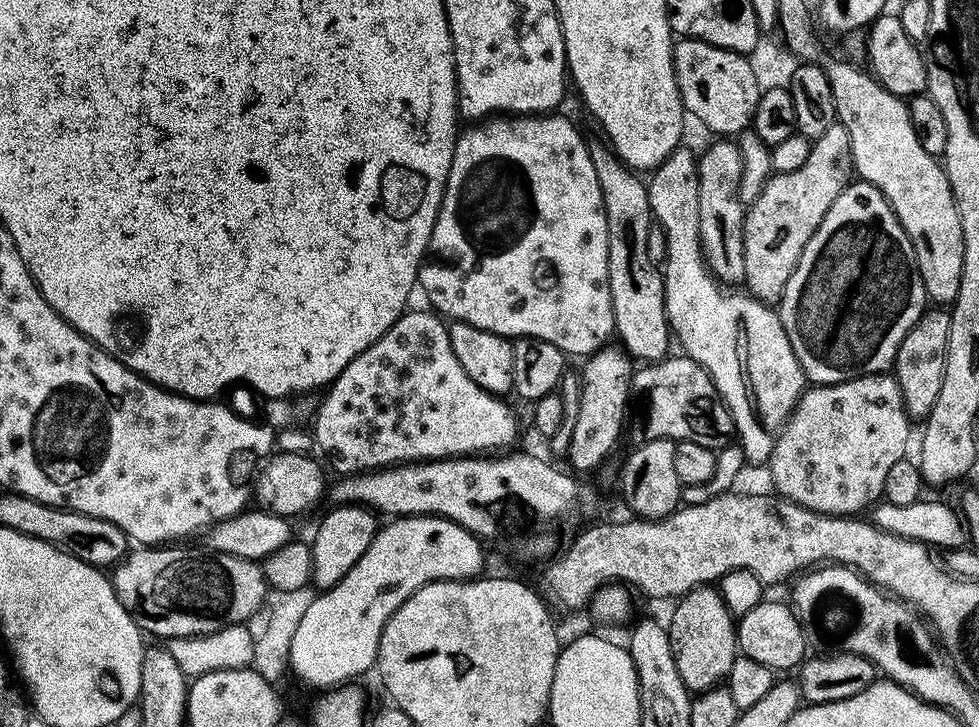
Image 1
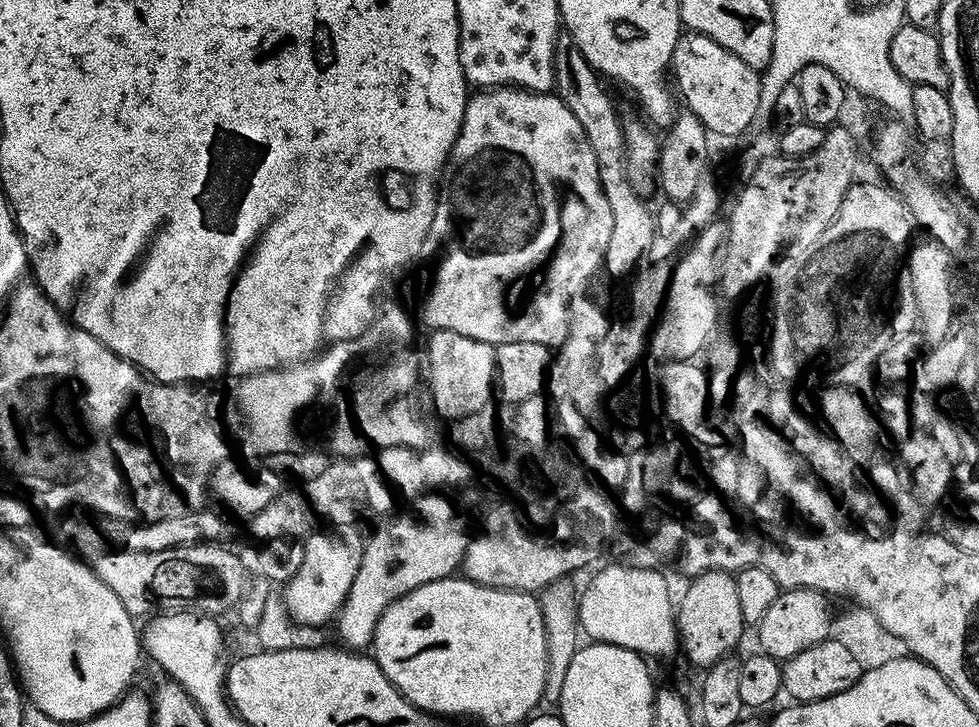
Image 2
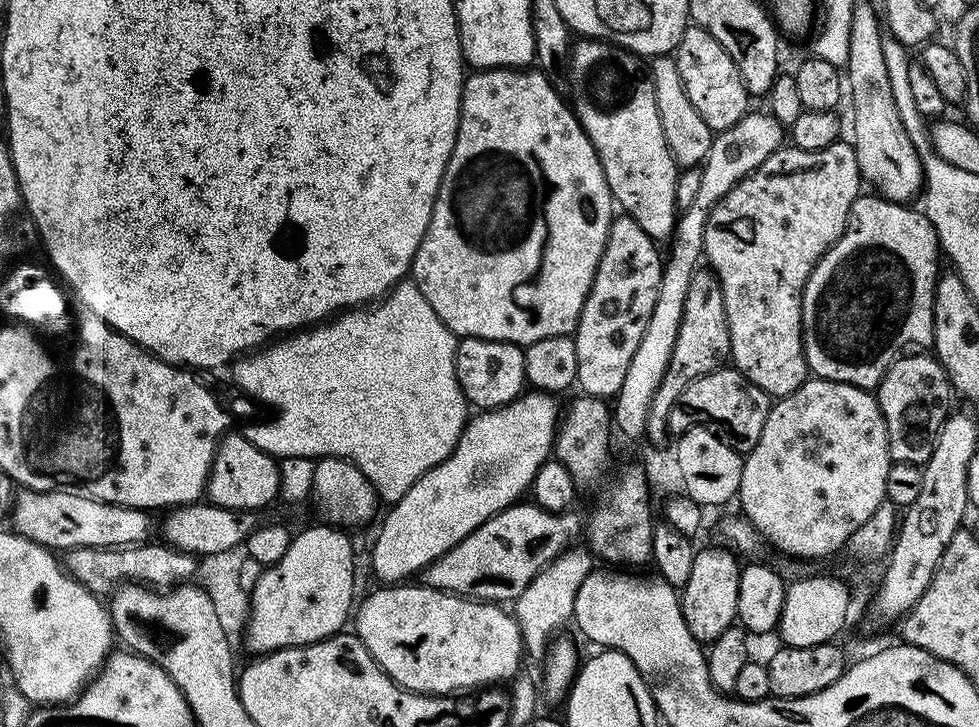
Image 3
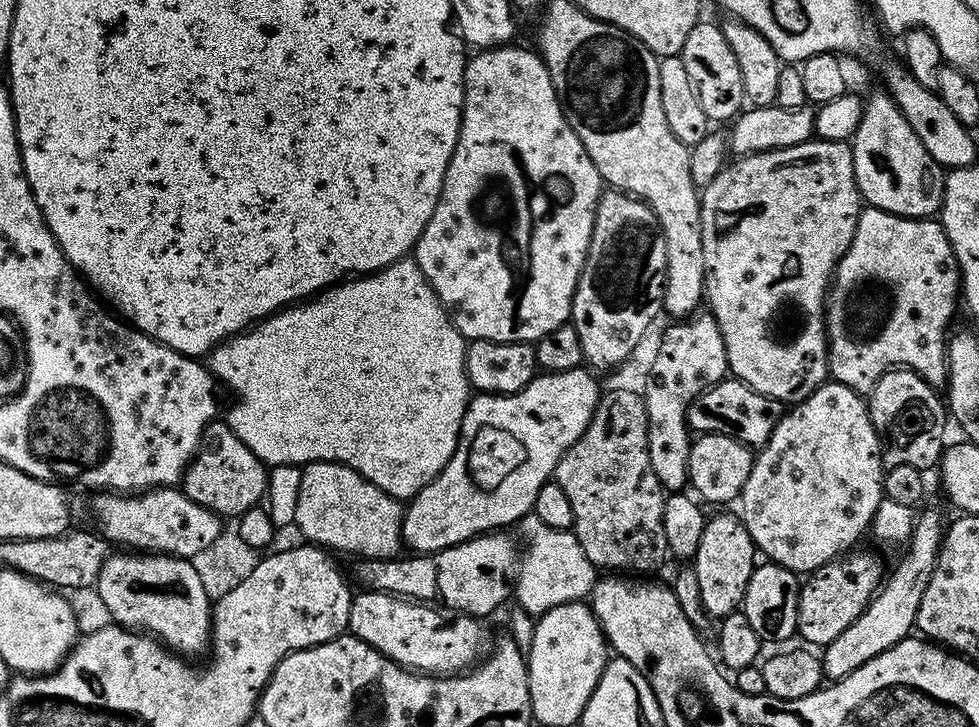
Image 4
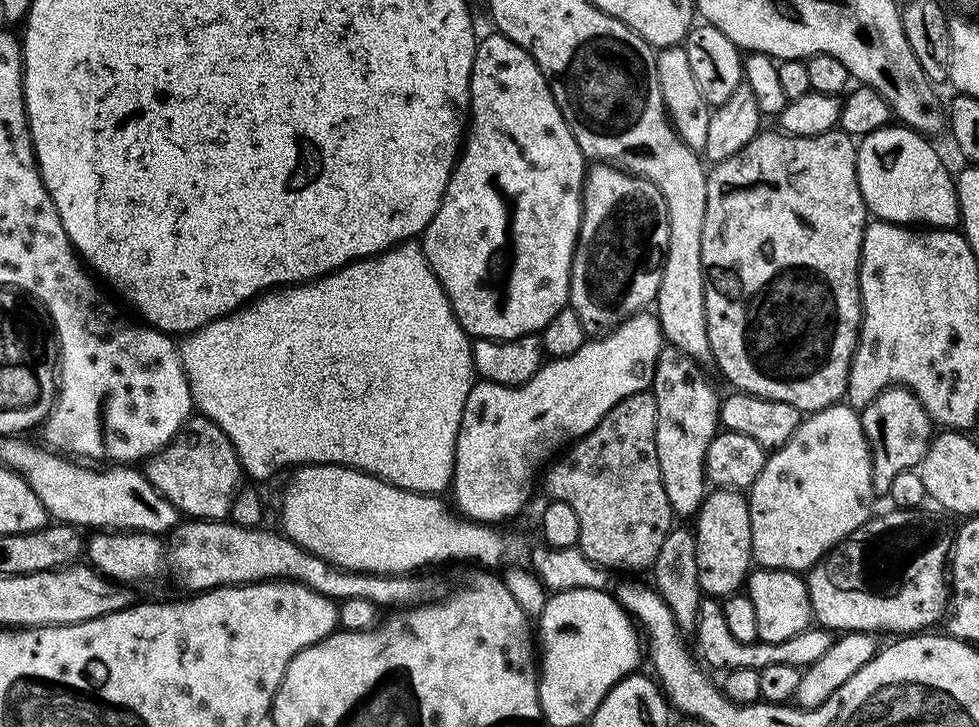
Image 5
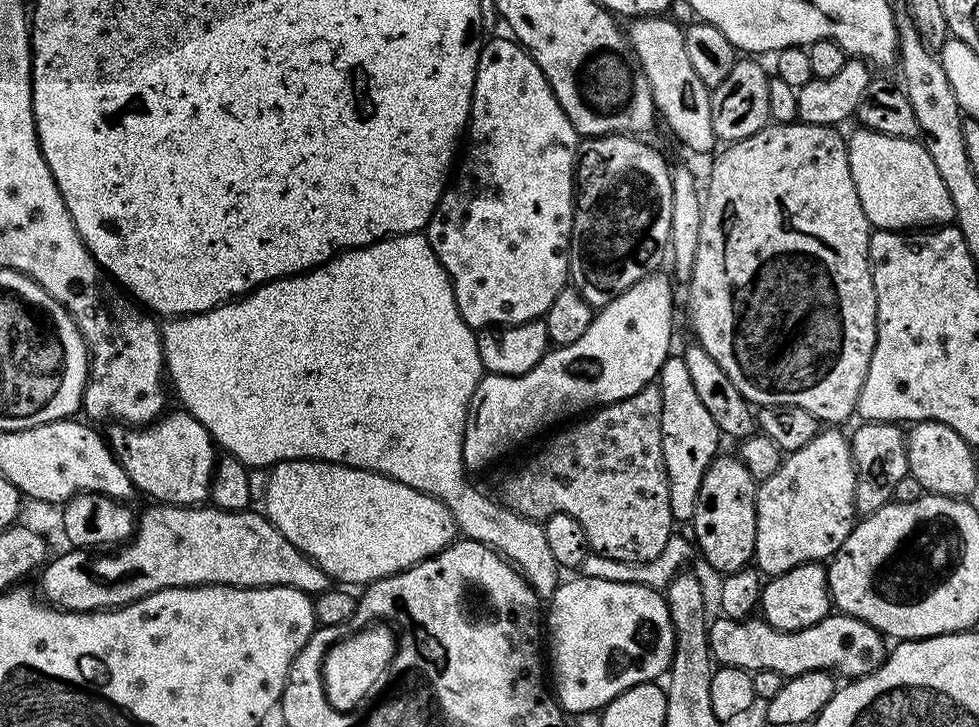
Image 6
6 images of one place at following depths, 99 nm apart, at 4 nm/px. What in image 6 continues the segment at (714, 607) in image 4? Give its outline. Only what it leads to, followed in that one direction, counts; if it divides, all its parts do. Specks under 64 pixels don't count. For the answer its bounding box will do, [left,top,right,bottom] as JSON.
[690,455,758,574]

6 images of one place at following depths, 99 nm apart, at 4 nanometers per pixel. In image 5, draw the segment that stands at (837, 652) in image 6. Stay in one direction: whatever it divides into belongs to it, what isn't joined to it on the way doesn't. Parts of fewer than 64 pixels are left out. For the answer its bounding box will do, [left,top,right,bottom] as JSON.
[694,598,834,670]

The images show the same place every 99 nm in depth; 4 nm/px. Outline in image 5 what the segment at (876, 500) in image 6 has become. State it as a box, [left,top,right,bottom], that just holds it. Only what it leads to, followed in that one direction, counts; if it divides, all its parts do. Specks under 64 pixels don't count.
[860,386,934,494]

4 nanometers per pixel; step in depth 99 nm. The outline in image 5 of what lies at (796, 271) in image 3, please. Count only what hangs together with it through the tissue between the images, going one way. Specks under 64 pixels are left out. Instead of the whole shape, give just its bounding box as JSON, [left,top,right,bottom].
[702,130,870,414]

